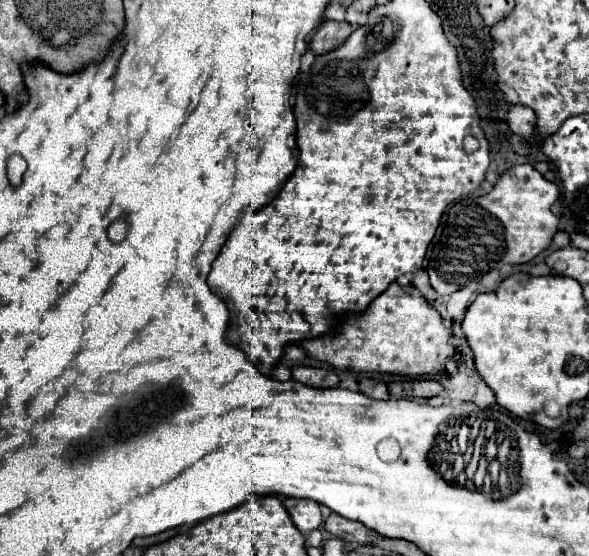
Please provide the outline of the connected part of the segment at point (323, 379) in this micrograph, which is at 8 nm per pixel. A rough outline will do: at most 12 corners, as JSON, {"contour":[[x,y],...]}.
{"contour":[[298,365],[292,379],[310,387],[336,387],[338,375]]}

